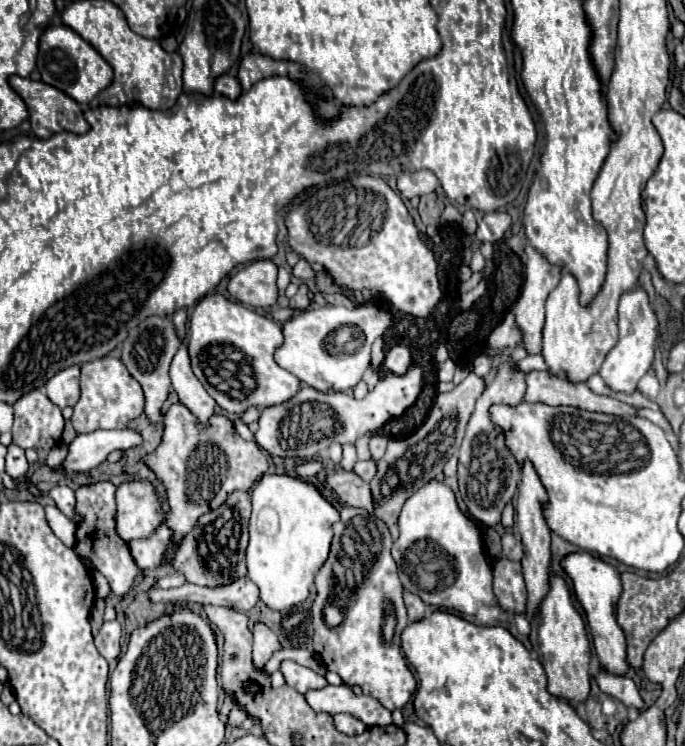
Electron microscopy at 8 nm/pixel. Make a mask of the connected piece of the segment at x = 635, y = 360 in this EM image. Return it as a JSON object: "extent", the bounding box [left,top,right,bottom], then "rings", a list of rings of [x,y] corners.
{"extent":[600,288,658,394],"rings":[[[640,288],[628,292],[620,298],[618,312],[620,312],[620,318],[618,318],[620,342],[608,352],[608,356],[606,356],[606,360],[600,368],[600,376],[606,382],[606,386],[610,386],[614,392],[632,394],[632,392],[636,392],[640,378],[652,366],[654,342],[658,338],[658,322],[656,322],[656,316],[654,316],[654,310],[648,302],[646,292],[640,290]]]}

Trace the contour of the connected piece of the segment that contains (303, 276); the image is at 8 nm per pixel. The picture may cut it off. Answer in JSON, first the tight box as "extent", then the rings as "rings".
{"extent":[292,258,314,282],"rings":[[[304,258],[298,260],[298,264],[292,268],[292,274],[294,274],[298,280],[302,280],[302,282],[312,282],[312,280],[314,280],[314,272],[312,272],[310,264],[308,264]]]}

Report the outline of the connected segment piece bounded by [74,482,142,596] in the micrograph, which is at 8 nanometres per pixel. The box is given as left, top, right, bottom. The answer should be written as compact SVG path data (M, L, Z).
M100 482L94 486L82 486L76 490L76 512L84 518L76 528L76 546L74 552L92 560L92 566L106 576L112 592L116 596L124 596L134 578L140 572L136 562L130 556L128 544L116 534L116 504L114 504L116 488L110 482Z

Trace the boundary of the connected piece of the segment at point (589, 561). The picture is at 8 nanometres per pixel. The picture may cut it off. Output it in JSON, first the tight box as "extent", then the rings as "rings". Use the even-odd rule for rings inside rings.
{"extent":[562,552,630,676],"rings":[[[580,552],[580,554],[566,556],[562,560],[562,568],[574,582],[574,592],[576,592],[576,598],[578,598],[580,606],[586,612],[586,620],[588,620],[592,640],[594,640],[594,648],[596,648],[596,654],[600,658],[602,668],[610,674],[624,676],[630,666],[628,666],[628,660],[626,660],[624,632],[616,622],[616,602],[618,602],[618,596],[622,592],[620,572],[614,566],[602,562],[598,556],[592,556],[590,552]]]}

